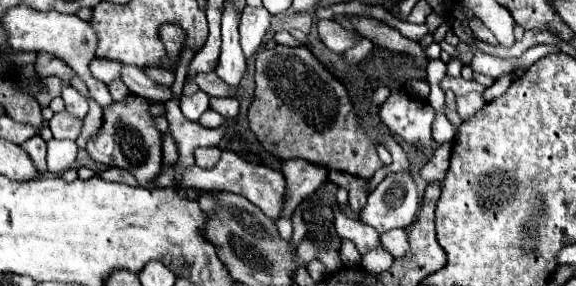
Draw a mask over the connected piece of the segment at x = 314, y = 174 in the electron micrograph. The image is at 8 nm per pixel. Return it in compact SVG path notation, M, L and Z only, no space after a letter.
M303 158L285 160L281 164L281 172L287 178L287 202L283 208L283 218L291 218L293 210L299 202L309 198L325 180L329 170L325 166L315 166Z

